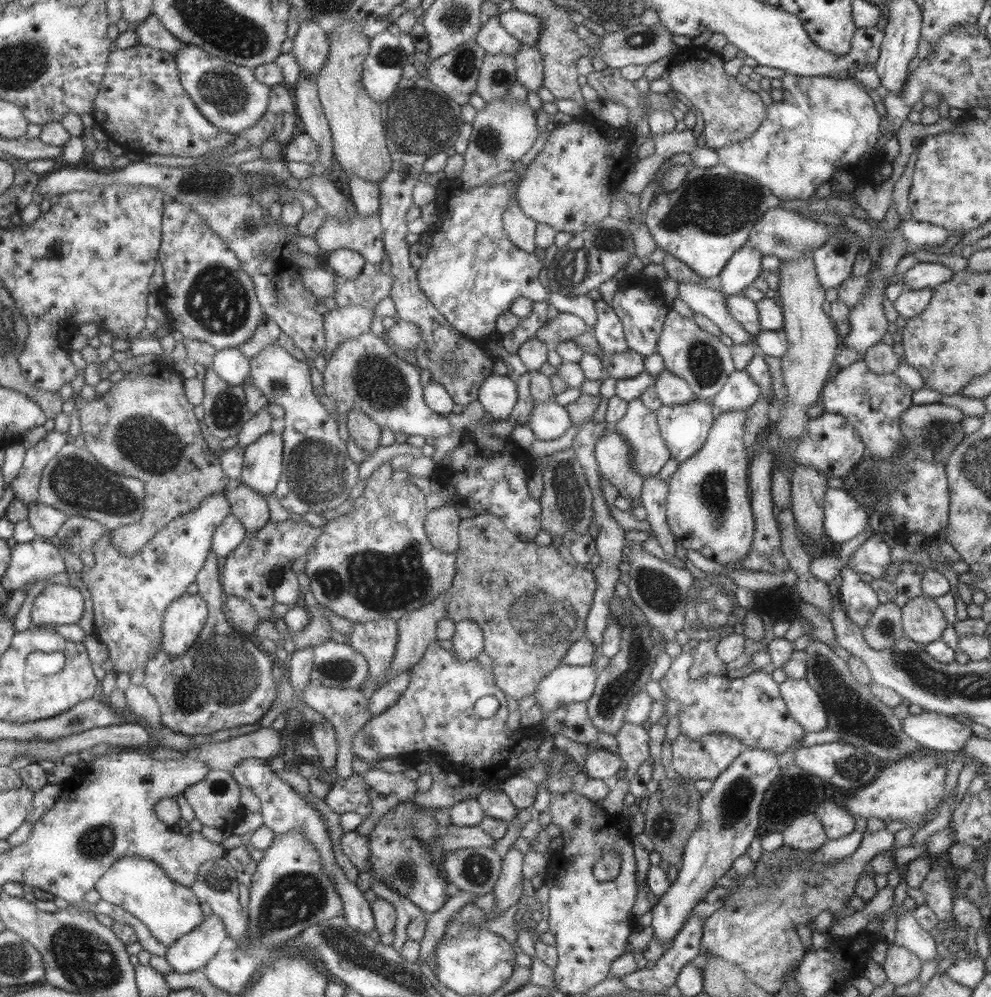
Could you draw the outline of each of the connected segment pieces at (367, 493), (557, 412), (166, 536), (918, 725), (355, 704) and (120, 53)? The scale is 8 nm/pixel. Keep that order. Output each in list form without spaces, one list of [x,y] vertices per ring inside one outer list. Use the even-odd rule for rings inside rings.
[[[388,461],[381,463],[367,479],[363,493],[351,502],[351,508],[337,518],[329,519],[320,528],[319,536],[308,549],[305,572],[309,589],[317,603],[347,619],[349,622],[367,622],[378,618],[396,621],[408,612],[435,600],[451,586],[455,574],[455,553],[444,553],[430,544],[424,531],[425,496],[410,483],[390,481],[392,468]]]
[[[554,400],[534,401],[529,420],[526,422],[526,426],[539,440],[559,438],[571,425],[571,417],[566,408]]]
[[[225,489],[221,491],[221,493],[213,493],[207,497],[207,499],[201,502],[201,505],[197,507],[195,510],[191,510],[174,518],[170,523],[165,524],[165,526],[159,529],[151,538],[141,547],[132,557],[125,556],[115,545],[111,544],[110,539],[110,531],[107,529],[103,529],[101,536],[94,542],[92,546],[92,554],[93,554],[93,566],[86,567],[83,566],[80,573],[80,578],[83,584],[86,586],[88,592],[90,592],[90,599],[92,600],[92,609],[93,609],[93,624],[92,624],[92,635],[98,639],[99,642],[103,642],[105,646],[107,646],[107,654],[108,660],[111,661],[113,665],[113,671],[117,673],[128,672],[135,670],[135,668],[139,668],[140,666],[144,666],[146,660],[148,659],[147,654],[154,646],[160,646],[161,637],[162,637],[162,616],[166,611],[167,605],[171,604],[175,598],[181,596],[186,592],[187,587],[191,583],[195,583],[196,574],[199,572],[201,565],[204,563],[206,559],[207,553],[212,548],[212,536],[215,532],[215,529],[223,522],[223,519],[230,513],[229,503],[227,503],[227,499],[225,499]]]
[[[930,711],[909,714],[901,721],[901,729],[925,751],[957,751],[972,736],[969,722]]]
[[[308,684],[303,690],[303,701],[301,703],[319,713],[331,724],[334,729],[335,741],[337,741],[337,756],[334,767],[334,777],[349,778],[353,772],[351,761],[353,760],[353,750],[351,746],[351,737],[359,733],[359,729],[371,719],[367,712],[367,694],[360,691],[359,688],[337,688],[325,685]]]
[[[145,45],[130,46],[123,50],[114,48],[108,54],[105,72],[98,93],[93,99],[94,109],[90,112],[95,126],[102,129],[109,140],[139,157],[151,154],[181,156],[187,161],[197,161],[202,154],[221,150],[236,134],[219,132],[200,112],[187,96],[179,82],[174,56],[168,52]]]

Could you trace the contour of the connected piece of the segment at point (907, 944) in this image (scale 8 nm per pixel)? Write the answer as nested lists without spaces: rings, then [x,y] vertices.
[[[910,911],[899,913],[895,920],[895,937],[893,943],[889,945],[897,945],[905,947],[907,950],[913,951],[923,962],[924,960],[936,959],[935,942],[930,931],[923,930],[921,925],[915,920],[914,914]]]

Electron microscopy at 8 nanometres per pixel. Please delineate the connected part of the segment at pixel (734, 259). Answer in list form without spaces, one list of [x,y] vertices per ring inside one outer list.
[[[744,245],[735,250],[717,277],[719,291],[725,297],[741,294],[741,290],[752,285],[759,276],[762,270],[760,263],[761,254],[751,246]]]

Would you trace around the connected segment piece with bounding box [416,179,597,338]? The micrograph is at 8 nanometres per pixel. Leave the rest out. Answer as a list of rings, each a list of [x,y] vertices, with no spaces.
[[[457,179],[440,181],[434,186],[434,203],[440,208],[440,218],[428,236],[431,244],[427,248],[427,256],[416,271],[419,289],[439,311],[441,316],[453,329],[471,338],[487,336],[496,328],[496,320],[500,314],[507,312],[511,304],[519,298],[527,298],[531,302],[546,302],[558,312],[569,313],[583,319],[585,326],[593,330],[596,325],[597,313],[594,301],[587,295],[553,294],[541,286],[537,280],[542,262],[534,253],[523,253],[507,238],[503,230],[501,215],[505,213],[508,202],[516,198],[516,184],[513,180],[494,184],[485,183],[470,189],[462,189]]]

